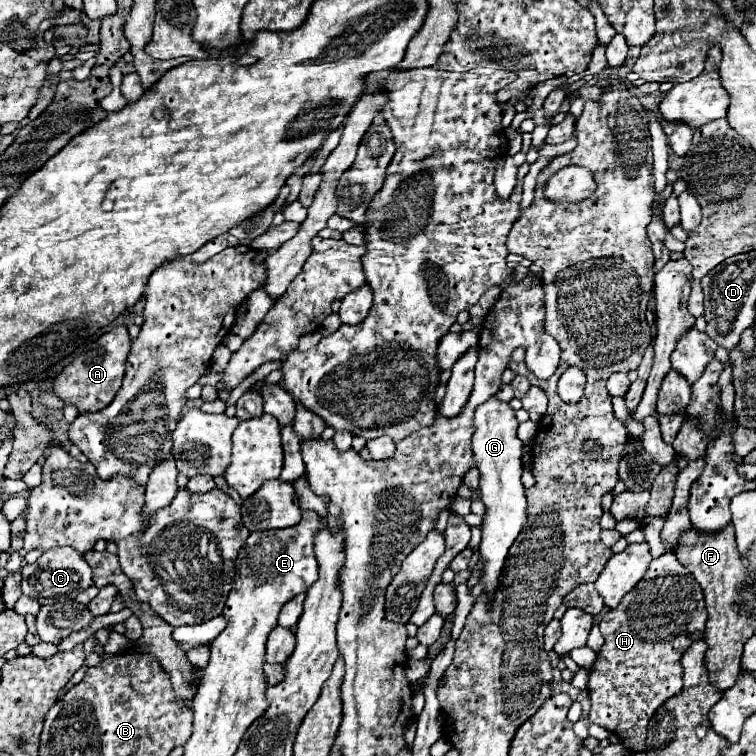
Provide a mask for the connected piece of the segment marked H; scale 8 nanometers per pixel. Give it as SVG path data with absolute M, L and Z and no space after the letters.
M666 553L650 563L646 575L638 581L638 585L622 597L616 609L610 609L602 623L600 633L604 637L604 645L598 651L598 657L590 669L588 693L592 701L590 721L602 725L610 733L616 733L622 745L636 753L646 751L646 725L652 719L654 711L672 695L678 695L682 689L682 665L680 657L694 641L704 637L706 627L706 607L704 595L698 581L688 573L684 565L676 559L674 553Z

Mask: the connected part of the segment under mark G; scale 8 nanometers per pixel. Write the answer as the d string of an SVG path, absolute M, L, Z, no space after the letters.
M496 395L490 397L486 403L478 405L474 415L476 433L472 439L474 459L480 471L480 491L482 501L486 505L486 515L482 523L482 543L480 543L480 557L486 561L484 573L482 573L482 587L488 597L494 595L494 589L498 585L498 577L504 565L504 559L508 555L510 545L518 537L522 525L526 523L526 497L522 487L522 447L524 443L518 439L516 429L518 421L514 415L514 409L500 401Z

